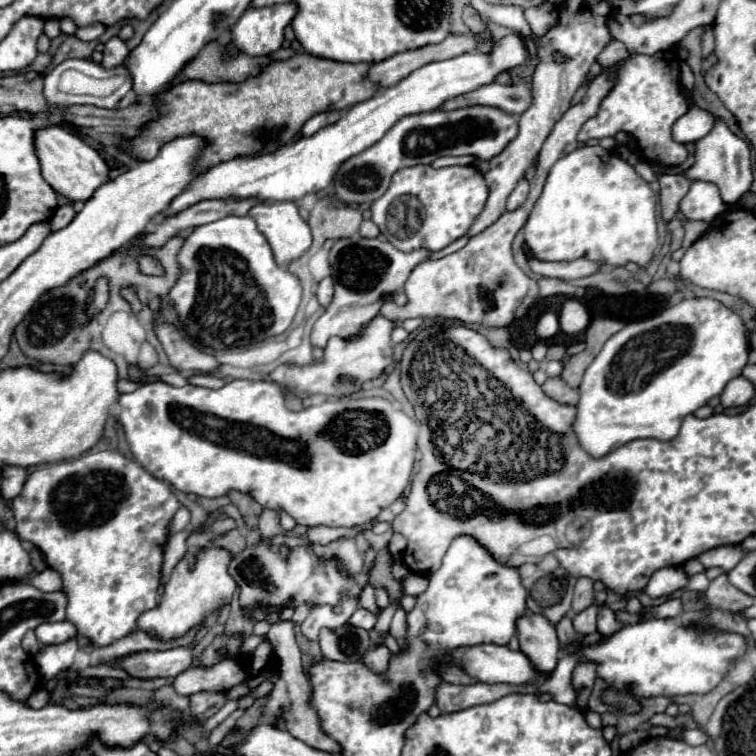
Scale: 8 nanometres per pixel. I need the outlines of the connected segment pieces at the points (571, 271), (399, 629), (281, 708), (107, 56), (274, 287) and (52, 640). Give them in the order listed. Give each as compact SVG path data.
M530 259L530 267L534 273L542 277L556 277L556 279L580 279L590 277L600 271L602 263L588 261L588 259L576 259L576 261L560 261L560 263L548 263L540 259Z
M396 609L396 615L392 619L392 625L390 625L390 631L388 631L388 637L384 639L386 647L396 655L396 653L402 653L406 649L406 613L404 609Z
M278 613L266 615L266 621L270 623L270 631L268 631L268 639L274 643L276 647L276 661L278 661L278 671L280 671L280 679L272 689L270 701L268 701L268 709L272 709L274 715L280 715L284 719L284 729L294 735L296 739L304 741L306 745L320 749L320 751L328 751L328 753L338 753L340 745L322 731L320 727L320 719L316 709L310 703L310 687L308 687L308 679L304 675L302 669L302 659L300 659L300 649L296 643L294 631L294 623L292 621L278 621Z
M112 37L106 45L104 45L104 59L102 59L102 67L112 69L124 63L124 59L128 57L128 47L120 37Z
M228 215L208 225L196 227L196 231L186 237L186 243L178 253L178 261L184 271L178 283L170 289L170 301L184 321L188 335L196 343L208 345L212 349L226 349L232 345L242 347L282 335L290 327L302 297L300 279L290 271L284 271L274 261L272 249L266 237L256 229L256 221L252 217Z
M60 621L60 623L42 623L34 629L38 641L42 645L56 645L64 643L68 639L76 637L76 627L70 621Z

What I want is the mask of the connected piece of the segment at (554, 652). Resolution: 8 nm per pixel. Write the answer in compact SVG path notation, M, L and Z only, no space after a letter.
M536 613L520 617L518 641L520 651L532 661L532 665L536 665L536 673L544 673L544 677L548 677L556 669L560 643L554 625L550 625L546 617Z

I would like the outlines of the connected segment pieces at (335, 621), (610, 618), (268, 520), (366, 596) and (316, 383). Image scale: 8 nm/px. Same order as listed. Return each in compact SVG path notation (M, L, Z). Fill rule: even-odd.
M348 597L342 601L342 613L332 613L332 607L324 605L324 607L314 607L310 611L310 615L304 619L304 623L300 625L302 635L308 641L318 641L318 635L322 629L338 629L340 625L344 625L350 615L354 613L358 601L354 597Z
M600 607L598 609L598 633L602 637L610 637L612 633L616 633L622 625L616 621L616 615L612 609L608 607Z
M262 509L260 517L258 517L258 527L260 527L262 539L264 539L266 543L270 543L270 541L268 541L270 535L278 535L278 533L282 533L278 511L274 511L274 509Z
M366 585L366 587L362 589L362 593L360 593L360 605L362 605L364 609L368 609L370 613L376 613L376 617L380 615L380 609L378 609L378 605L376 605L376 601L374 601L374 589L372 589L372 585Z
M376 317L368 323L368 327L362 331L362 335L354 341L346 341L340 337L332 337L324 349L324 359L316 361L312 365L296 367L296 365L280 365L270 373L270 379L274 383L280 383L284 389L294 391L300 397L308 395L326 395L328 399L340 399L348 397L350 393L362 389L364 381L376 379L382 375L382 371L392 363L392 347L390 347L390 333L392 323L386 317Z

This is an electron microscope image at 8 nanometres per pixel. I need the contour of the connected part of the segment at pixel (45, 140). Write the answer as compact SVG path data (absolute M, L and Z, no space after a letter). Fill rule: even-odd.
M50 125L36 131L36 157L40 161L40 171L44 181L52 185L54 191L66 195L70 201L88 201L94 191L108 181L108 167L96 149L86 145L80 137L72 135L60 125Z

